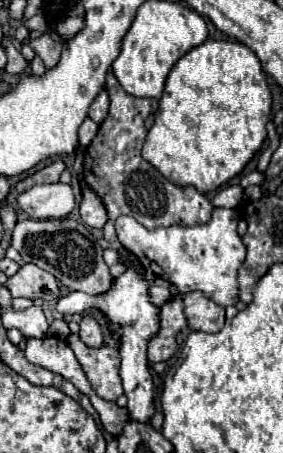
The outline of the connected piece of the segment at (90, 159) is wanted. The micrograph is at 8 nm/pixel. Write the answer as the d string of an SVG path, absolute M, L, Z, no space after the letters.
M109 71L105 89L111 97L111 107L107 119L99 125L97 137L85 149L85 181L103 199L109 219L103 227L105 241L117 241L115 219L119 215L129 215L145 229L169 227L169 225L199 225L211 219L213 205L191 185L177 185L161 175L149 161L141 157L141 147L147 129L143 121L157 111L157 99L139 99L123 91L117 77Z

